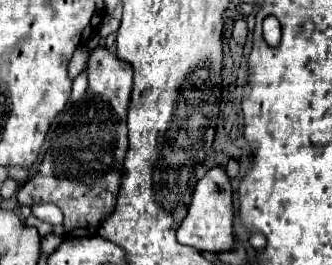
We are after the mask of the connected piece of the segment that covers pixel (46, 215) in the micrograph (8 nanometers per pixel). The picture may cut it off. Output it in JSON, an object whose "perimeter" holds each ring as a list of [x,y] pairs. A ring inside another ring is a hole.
{"perimeter":[[[33,205],[31,209],[33,209],[33,215],[45,223],[51,223],[51,225],[63,223],[63,213],[55,205]]]}

